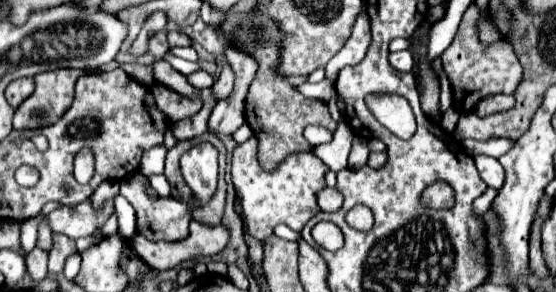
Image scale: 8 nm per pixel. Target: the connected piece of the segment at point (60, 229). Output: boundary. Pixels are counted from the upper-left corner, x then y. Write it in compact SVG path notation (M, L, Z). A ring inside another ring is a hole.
M84 201L74 209L62 207L62 209L52 211L48 215L48 225L54 233L62 233L72 239L90 237L92 229L96 229L96 225L102 225L110 217L112 211L114 211L114 201L108 201L98 215L92 211L90 203Z

